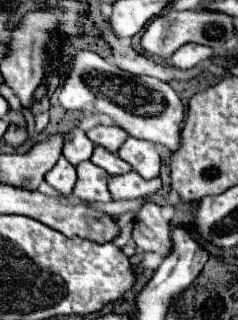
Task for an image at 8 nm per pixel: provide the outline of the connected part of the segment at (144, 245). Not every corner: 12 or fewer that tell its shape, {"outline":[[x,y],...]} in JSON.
{"outline":[[146,202],[132,238],[144,252],[166,258],[172,250],[170,220]]}

